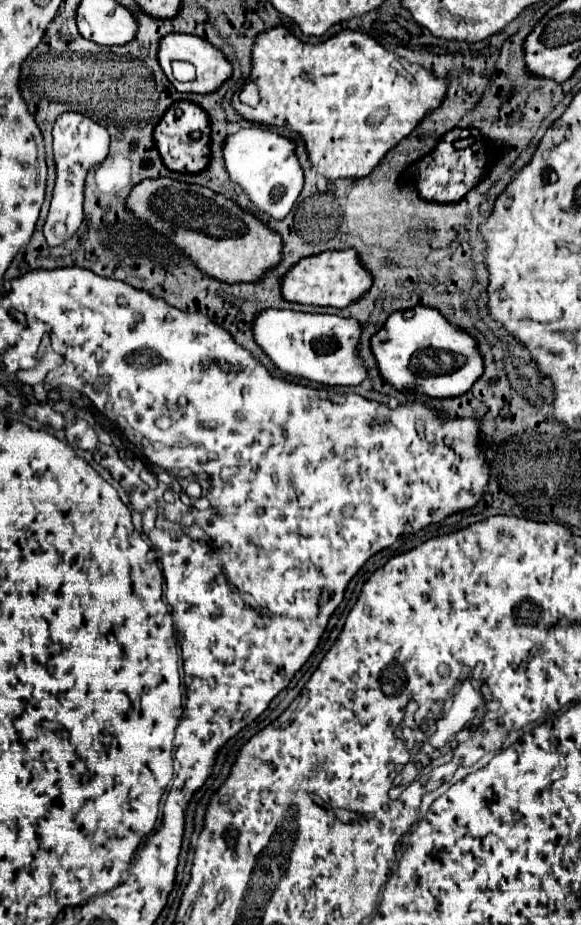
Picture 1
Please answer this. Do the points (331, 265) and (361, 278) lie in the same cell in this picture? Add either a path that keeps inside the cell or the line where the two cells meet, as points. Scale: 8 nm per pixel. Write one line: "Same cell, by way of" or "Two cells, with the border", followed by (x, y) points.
Same cell, by way of (346, 272)

